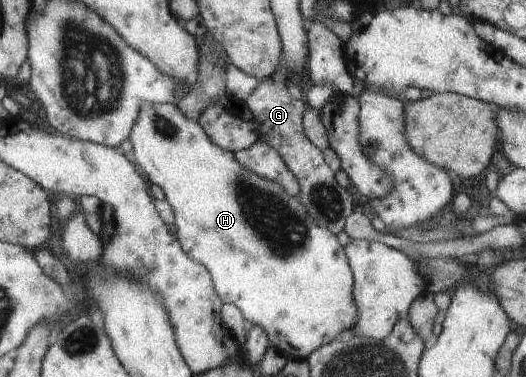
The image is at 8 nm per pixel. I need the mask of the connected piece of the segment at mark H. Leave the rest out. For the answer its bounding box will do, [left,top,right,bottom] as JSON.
[130,102,358,360]

